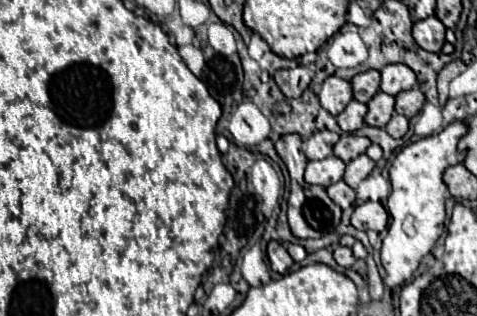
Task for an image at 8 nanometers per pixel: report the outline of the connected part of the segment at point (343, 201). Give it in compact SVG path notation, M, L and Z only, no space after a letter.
M337 181L337 183L329 185L327 193L341 209L347 209L347 207L351 207L355 203L355 191L345 181Z

